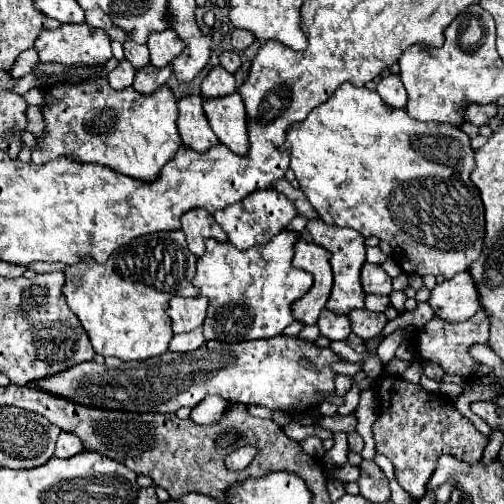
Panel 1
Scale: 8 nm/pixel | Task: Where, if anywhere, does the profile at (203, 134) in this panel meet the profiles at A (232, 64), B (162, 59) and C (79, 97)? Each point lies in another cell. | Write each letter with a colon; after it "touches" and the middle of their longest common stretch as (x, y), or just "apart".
A: apart
B: apart
C: touches (177, 125)

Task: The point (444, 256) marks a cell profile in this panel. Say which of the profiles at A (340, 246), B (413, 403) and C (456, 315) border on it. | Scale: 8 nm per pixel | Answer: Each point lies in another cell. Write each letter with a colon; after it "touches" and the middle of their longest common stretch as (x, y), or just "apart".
A: touches (342, 226)
B: apart
C: touches (457, 273)

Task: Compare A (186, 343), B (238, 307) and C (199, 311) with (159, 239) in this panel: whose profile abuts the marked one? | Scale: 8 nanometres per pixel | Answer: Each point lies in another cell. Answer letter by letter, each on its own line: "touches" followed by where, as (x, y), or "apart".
A: touches (169, 342)
B: touches (193, 277)
C: touches (168, 308)

